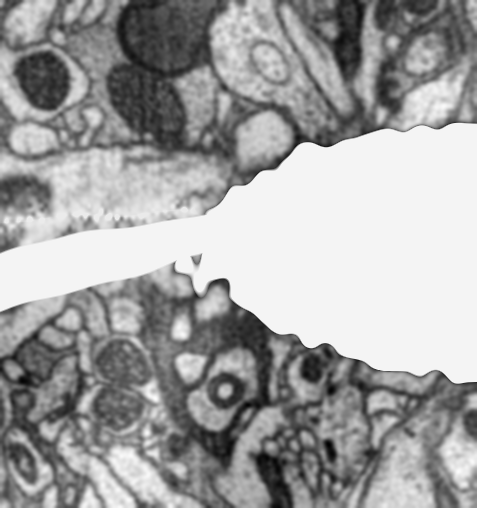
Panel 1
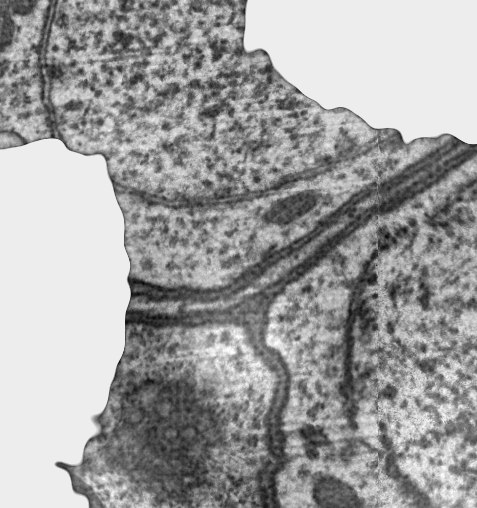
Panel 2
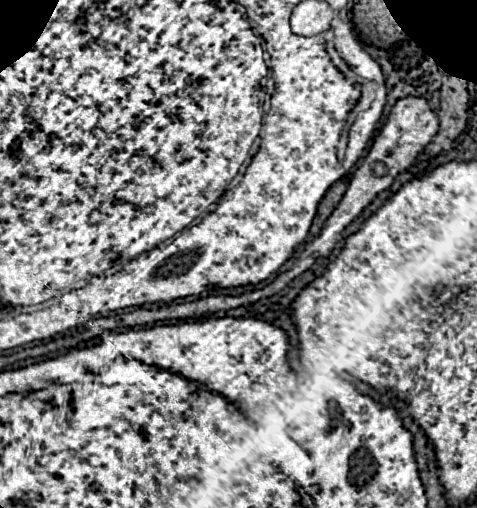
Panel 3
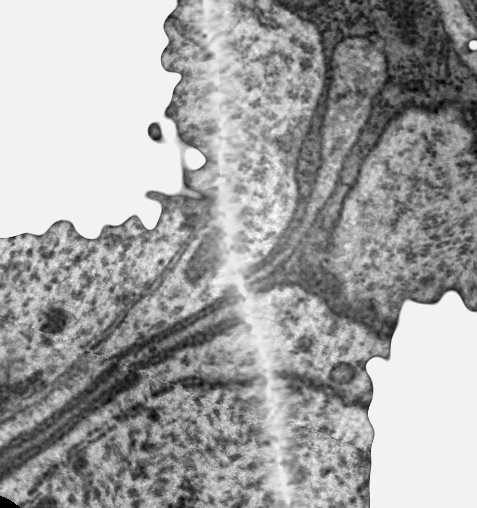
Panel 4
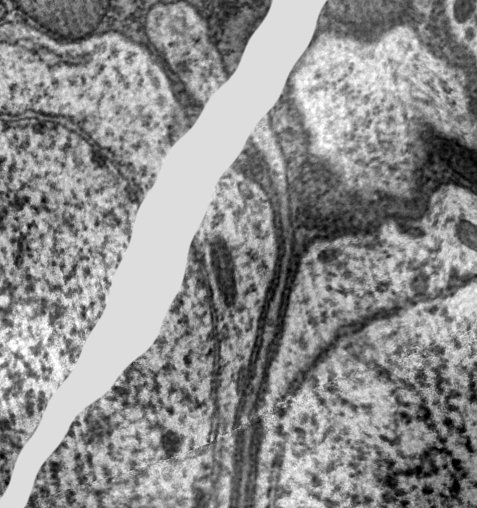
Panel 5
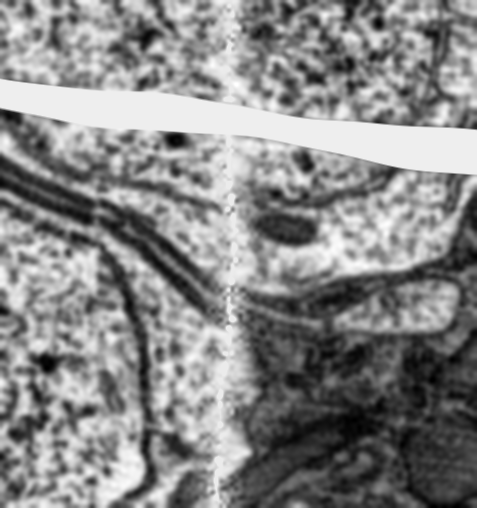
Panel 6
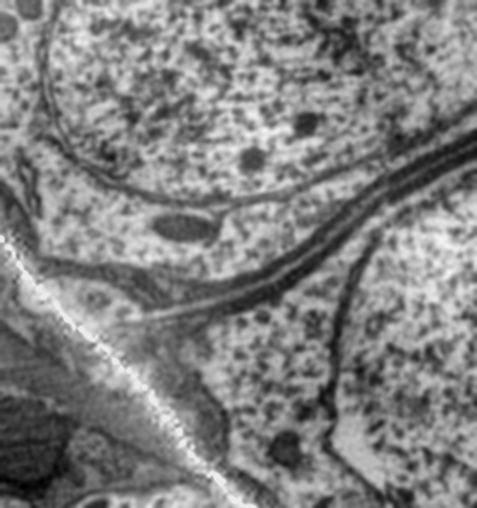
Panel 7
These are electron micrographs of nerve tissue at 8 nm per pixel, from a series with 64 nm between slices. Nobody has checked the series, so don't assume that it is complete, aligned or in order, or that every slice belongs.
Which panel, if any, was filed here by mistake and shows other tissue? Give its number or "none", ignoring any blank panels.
1

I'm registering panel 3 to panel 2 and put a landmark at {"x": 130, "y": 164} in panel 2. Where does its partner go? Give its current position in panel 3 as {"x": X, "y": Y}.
{"x": 235, "y": 122}

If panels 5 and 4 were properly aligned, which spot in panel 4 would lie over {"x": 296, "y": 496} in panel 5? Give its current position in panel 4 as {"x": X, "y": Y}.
{"x": 106, "y": 454}

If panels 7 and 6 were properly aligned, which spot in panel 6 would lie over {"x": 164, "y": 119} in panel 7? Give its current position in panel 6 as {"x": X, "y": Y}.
{"x": 321, "y": 87}

